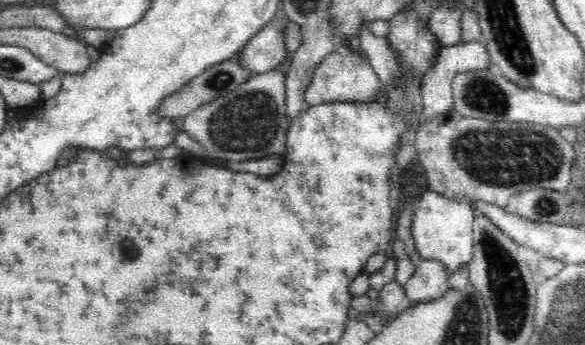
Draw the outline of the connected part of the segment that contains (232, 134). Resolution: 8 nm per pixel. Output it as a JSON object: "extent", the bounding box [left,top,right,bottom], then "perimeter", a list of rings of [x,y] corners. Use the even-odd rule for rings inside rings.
{"extent":[184,68,291,162],"perimeter":[[[282,68],[251,75],[250,79],[229,92],[226,97],[219,97],[210,103],[201,105],[196,111],[186,115],[184,130],[195,142],[202,145],[208,156],[222,160],[242,162],[275,154],[285,156],[287,134],[291,127],[285,116],[286,100],[285,72]]]}

